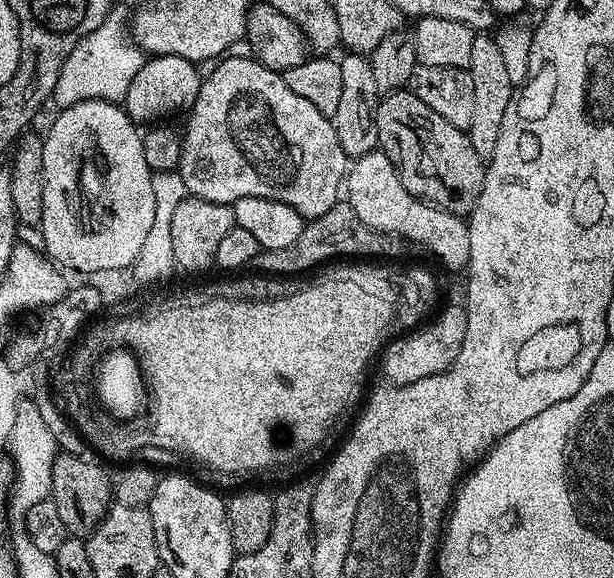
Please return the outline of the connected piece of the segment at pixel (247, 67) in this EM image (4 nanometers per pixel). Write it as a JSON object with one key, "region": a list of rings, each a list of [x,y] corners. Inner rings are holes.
{"region":[[[228,55],[209,69],[201,80],[198,99],[187,114],[188,126],[182,129],[184,146],[178,172],[189,194],[223,205],[243,197],[261,197],[286,203],[305,219],[326,215],[338,203],[336,196],[341,196],[350,164],[331,120],[302,95],[294,95],[281,74],[252,57]]]}

